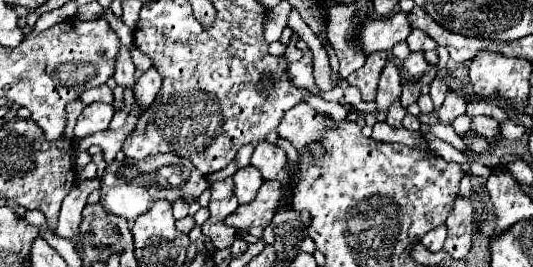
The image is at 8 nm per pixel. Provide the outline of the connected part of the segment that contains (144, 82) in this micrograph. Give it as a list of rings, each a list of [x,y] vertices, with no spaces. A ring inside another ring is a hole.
[[[151,67],[137,79],[133,89],[135,89],[137,107],[139,109],[147,109],[153,103],[155,95],[159,93],[159,89],[161,89],[161,75],[157,75],[157,69]]]

